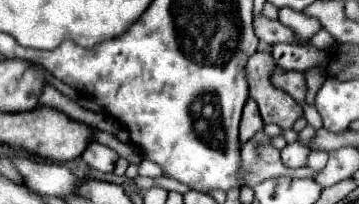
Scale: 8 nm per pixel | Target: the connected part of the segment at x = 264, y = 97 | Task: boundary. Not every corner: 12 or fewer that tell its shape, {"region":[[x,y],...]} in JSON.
{"region":[[268,52],[246,66],[250,98],[264,124],[282,130],[304,116],[302,107],[270,82],[276,70]]}

